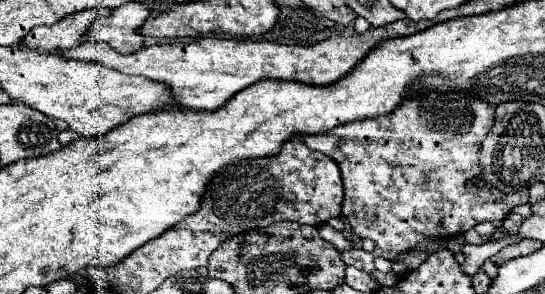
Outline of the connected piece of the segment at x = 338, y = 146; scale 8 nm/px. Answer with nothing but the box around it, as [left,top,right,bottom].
[303,94,527,260]

